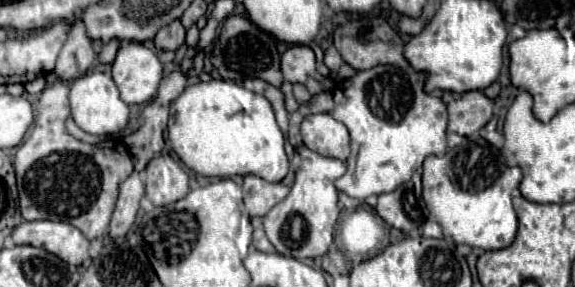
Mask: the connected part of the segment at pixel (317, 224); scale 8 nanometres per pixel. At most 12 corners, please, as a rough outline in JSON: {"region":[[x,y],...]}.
{"region":[[294,149],[288,197],[264,215],[278,253],[314,259],[340,215],[340,159]]}

